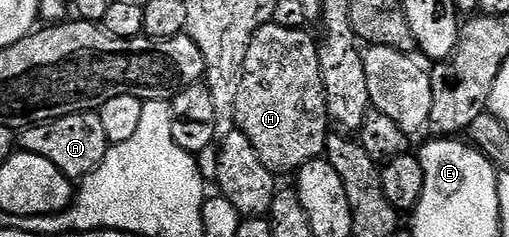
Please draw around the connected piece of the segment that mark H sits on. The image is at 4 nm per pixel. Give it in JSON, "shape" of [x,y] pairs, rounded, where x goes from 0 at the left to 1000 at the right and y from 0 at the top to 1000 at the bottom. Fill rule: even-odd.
{"shape":[[[538,93],[503,127],[483,224],[475,376],[468,376],[464,532],[491,578],[491,612],[499,612],[499,646],[507,646],[507,679],[515,679],[515,696],[544,747],[587,726],[609,679],[631,667],[644,612],[648,506],[629,304],[629,224],[623,169],[613,169],[601,135],[597,122],[562,122]]]}

